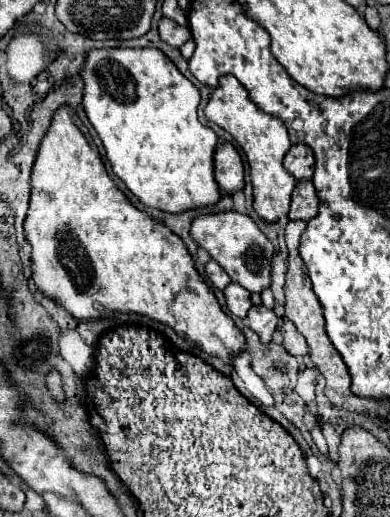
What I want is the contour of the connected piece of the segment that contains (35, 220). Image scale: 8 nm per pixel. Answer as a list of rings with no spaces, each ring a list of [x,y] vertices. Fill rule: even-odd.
[[[61,105],[55,113],[53,113],[53,119],[51,119],[51,127],[47,129],[43,141],[41,141],[41,147],[37,151],[37,159],[33,163],[33,171],[31,171],[31,199],[29,199],[29,211],[27,211],[27,219],[25,219],[25,239],[31,243],[31,271],[33,271],[33,281],[37,283],[37,287],[53,297],[59,305],[63,305],[73,317],[77,319],[99,319],[101,317],[101,311],[127,311],[127,313],[141,313],[141,315],[149,315],[169,327],[173,327],[179,335],[183,335],[185,339],[193,341],[195,345],[203,347],[209,355],[215,355],[215,357],[221,357],[225,363],[229,363],[233,359],[235,353],[243,351],[243,345],[245,345],[245,337],[241,335],[241,331],[235,327],[235,323],[231,321],[229,315],[223,313],[221,305],[217,303],[215,299],[215,293],[211,291],[211,287],[203,281],[203,277],[197,273],[195,269],[195,263],[193,263],[193,257],[189,255],[185,243],[171,231],[167,229],[165,225],[153,221],[147,213],[139,213],[137,207],[133,207],[127,197],[113,185],[111,177],[107,175],[105,167],[103,167],[103,161],[99,157],[99,151],[97,147],[89,141],[87,137],[87,129],[83,127],[81,119],[77,117],[75,109],[71,105]]]

